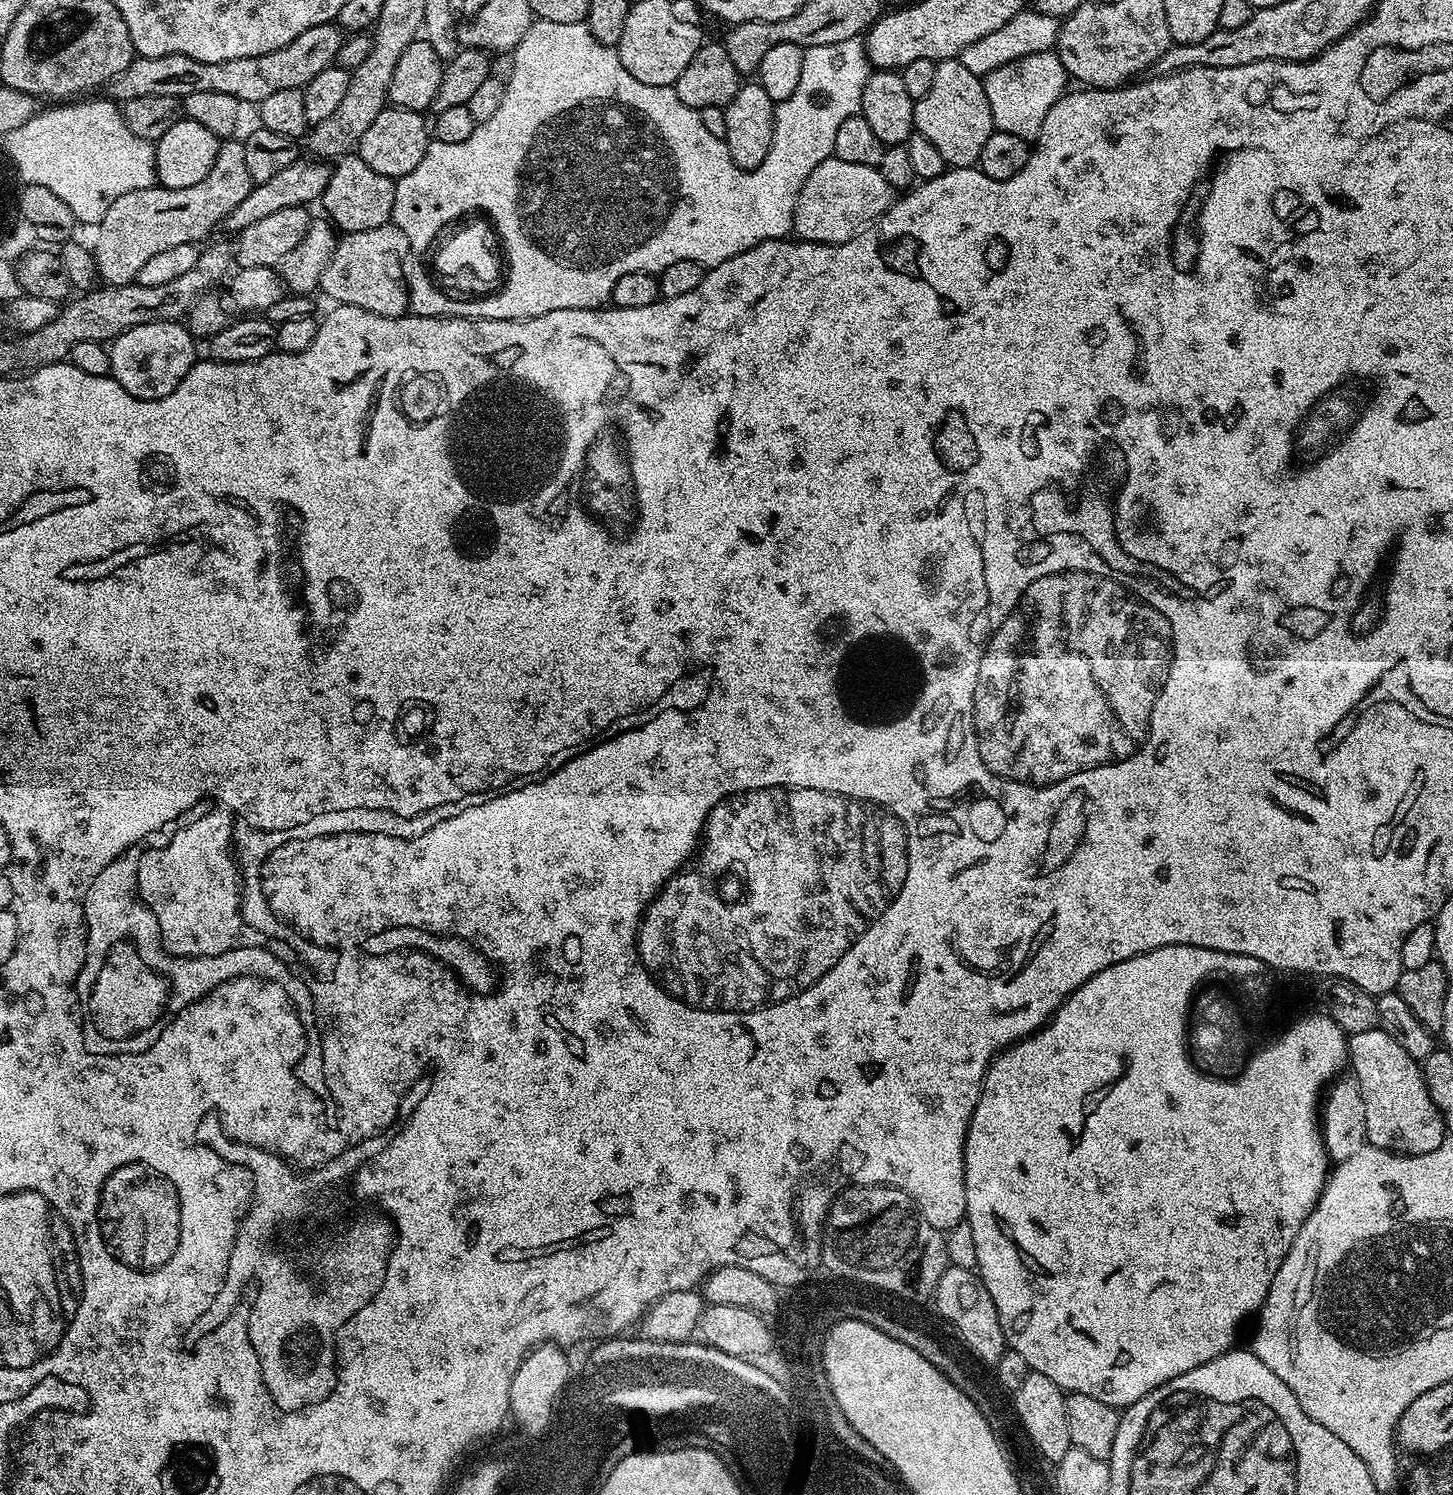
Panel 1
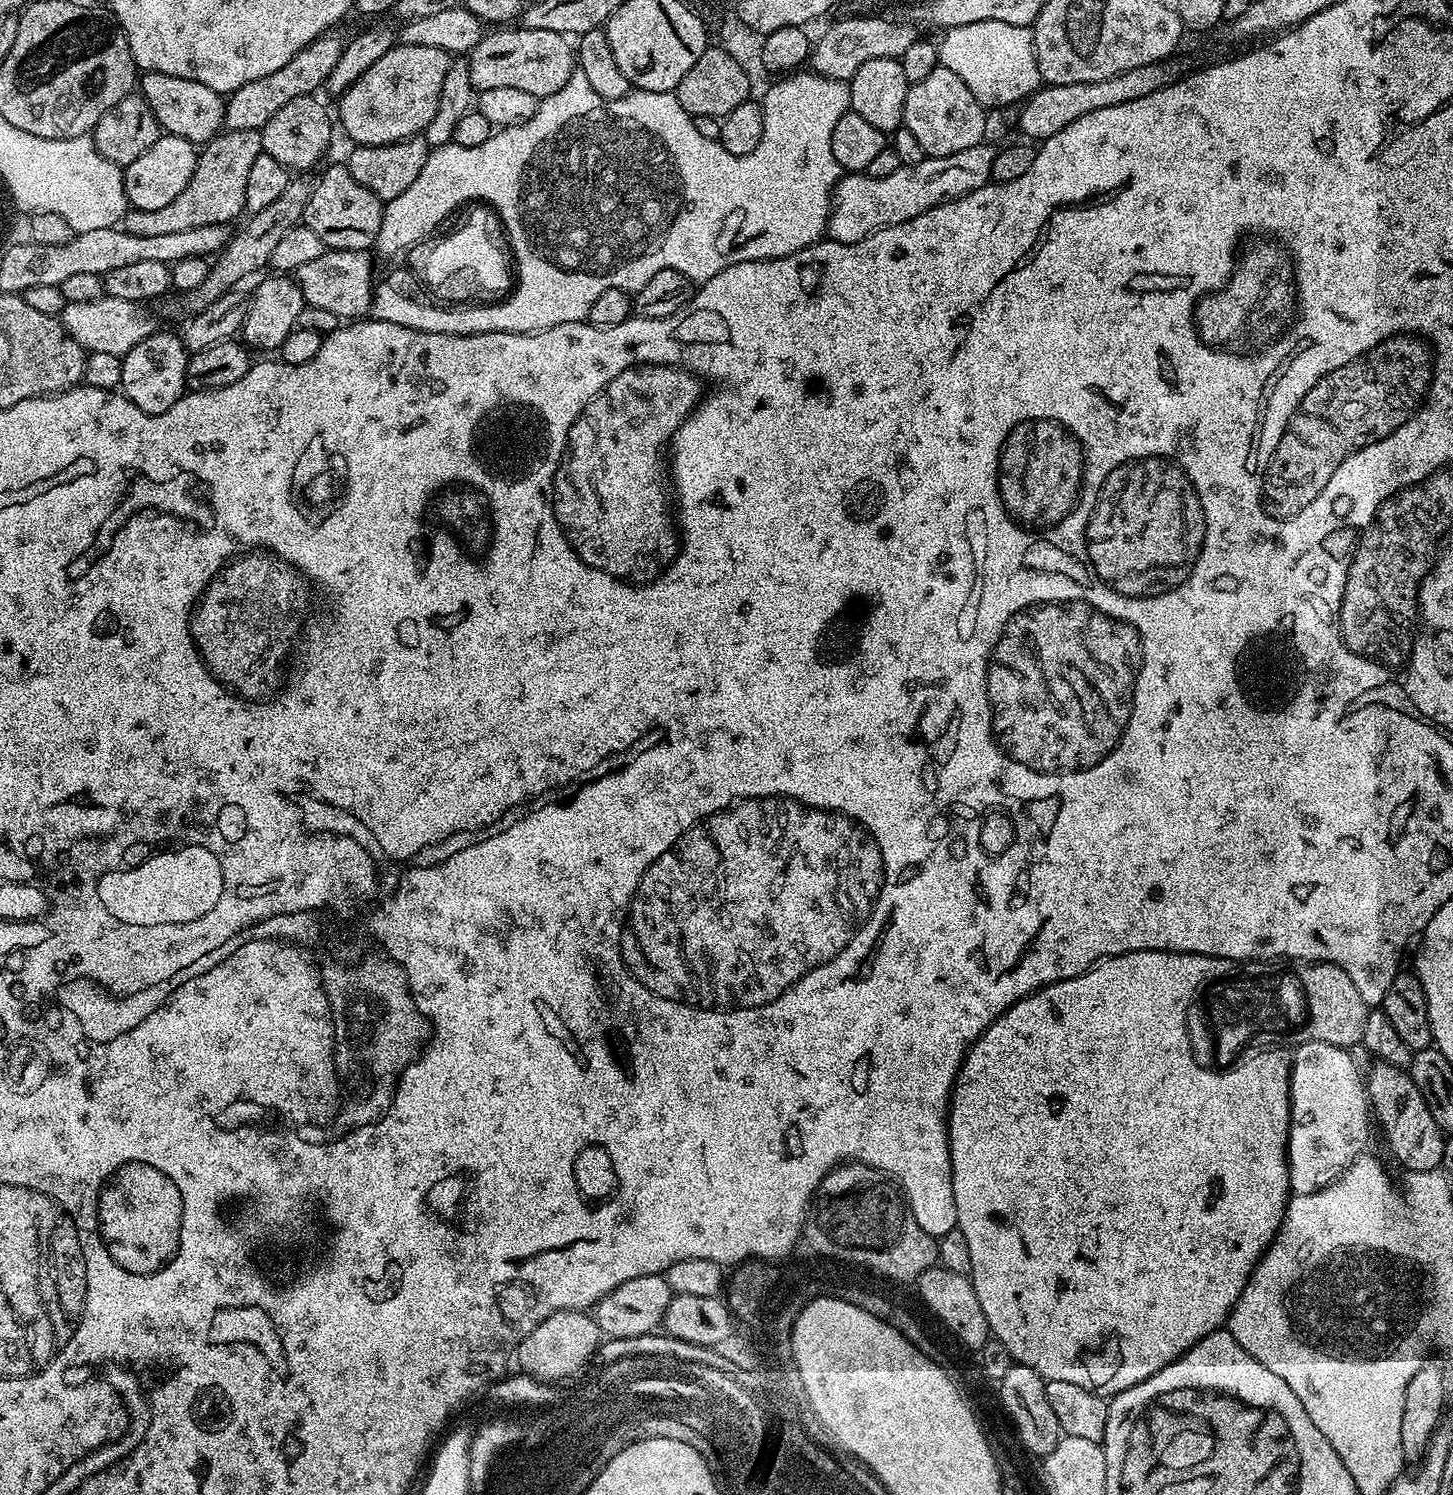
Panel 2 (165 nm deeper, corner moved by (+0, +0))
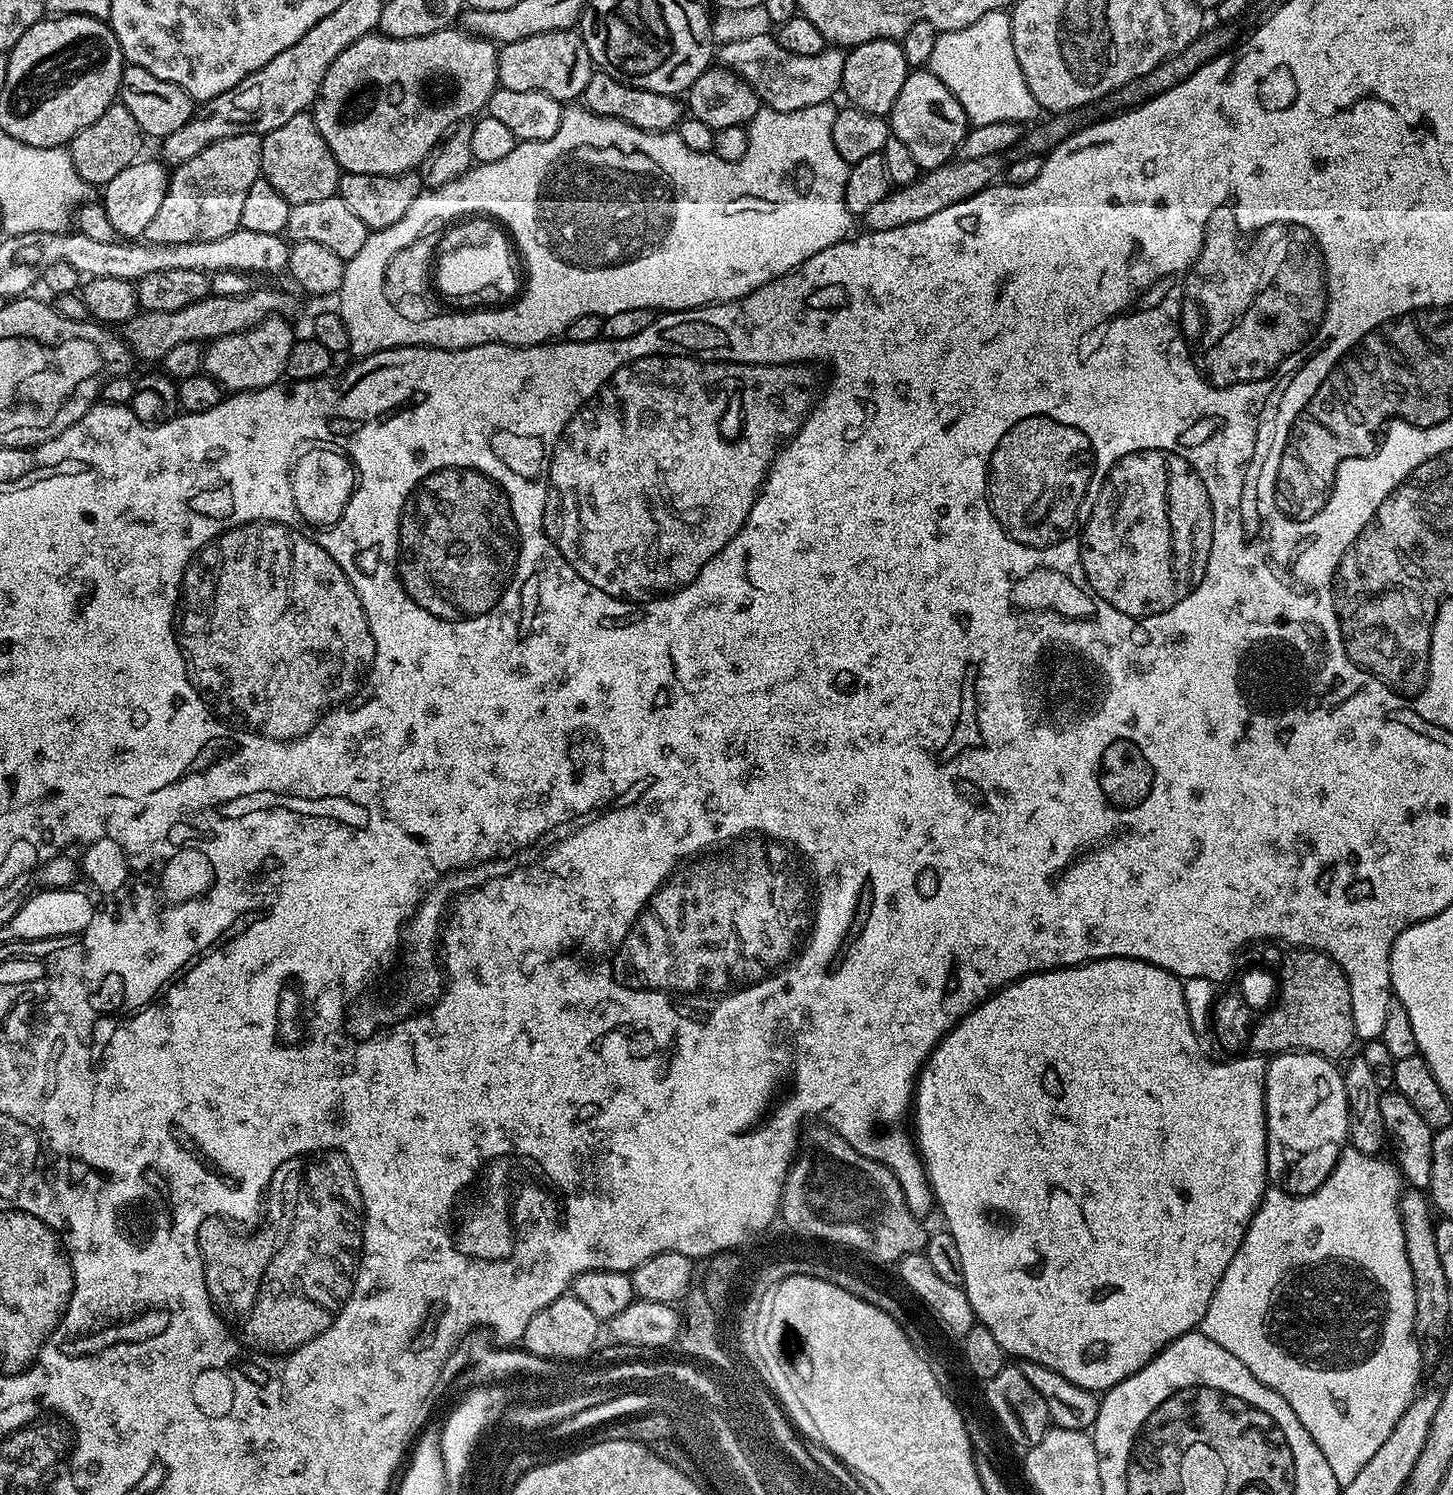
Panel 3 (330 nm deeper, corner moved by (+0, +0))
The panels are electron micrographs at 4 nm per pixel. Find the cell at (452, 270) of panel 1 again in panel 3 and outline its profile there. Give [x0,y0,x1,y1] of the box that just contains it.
[432,210,518,315]

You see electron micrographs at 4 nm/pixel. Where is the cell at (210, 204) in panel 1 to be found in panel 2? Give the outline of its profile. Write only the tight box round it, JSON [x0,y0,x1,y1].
[122,130,264,234]

